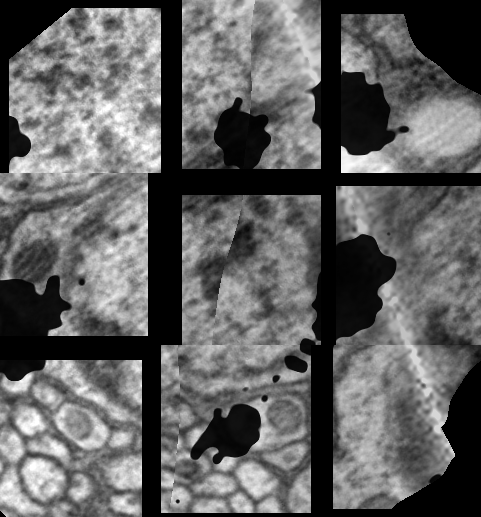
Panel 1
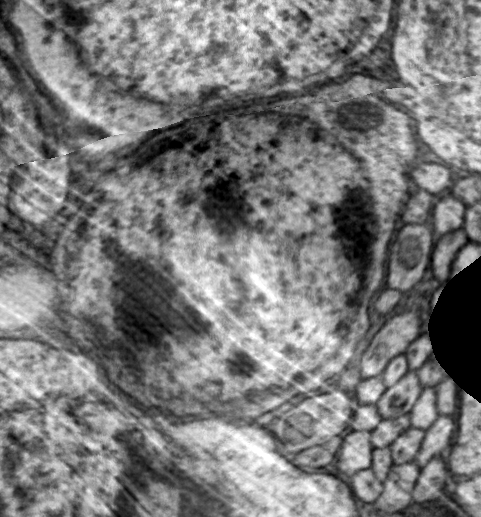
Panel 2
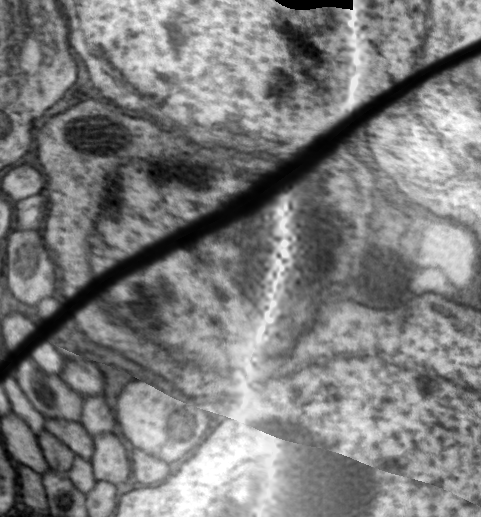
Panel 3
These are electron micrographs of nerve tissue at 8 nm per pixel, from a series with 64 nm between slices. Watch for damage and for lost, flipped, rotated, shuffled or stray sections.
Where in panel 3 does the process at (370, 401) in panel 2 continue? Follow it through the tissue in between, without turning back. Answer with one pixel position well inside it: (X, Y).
(84, 376)

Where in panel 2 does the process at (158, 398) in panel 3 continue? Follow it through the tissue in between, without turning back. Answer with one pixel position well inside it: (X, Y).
(330, 413)

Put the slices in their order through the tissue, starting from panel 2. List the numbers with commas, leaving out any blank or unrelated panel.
2, 1, 3

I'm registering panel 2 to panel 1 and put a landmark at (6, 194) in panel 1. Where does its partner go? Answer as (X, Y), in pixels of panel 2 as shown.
(363, 48)

